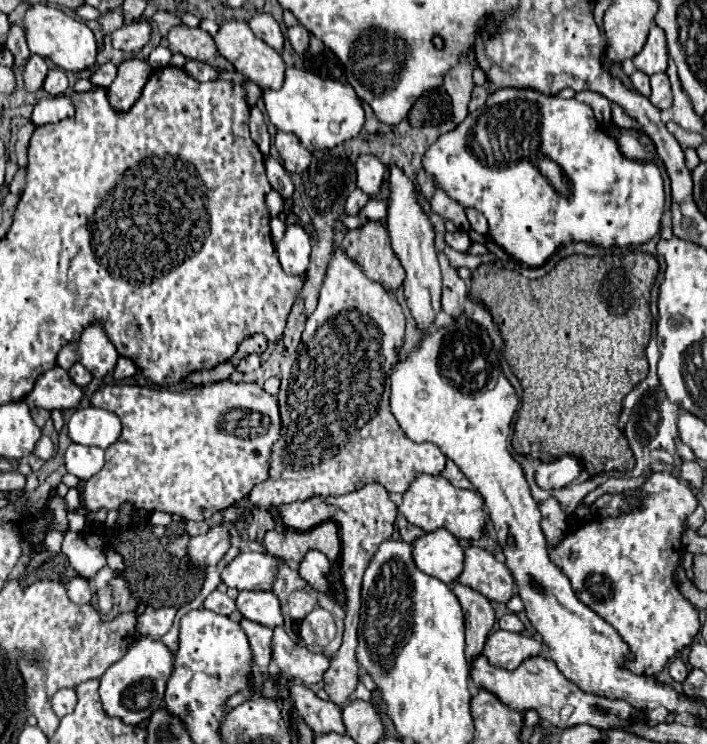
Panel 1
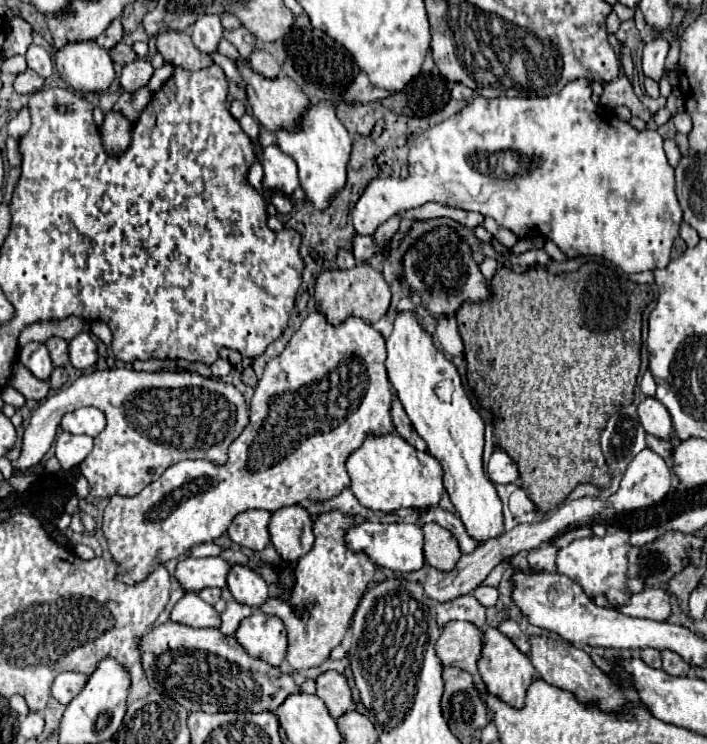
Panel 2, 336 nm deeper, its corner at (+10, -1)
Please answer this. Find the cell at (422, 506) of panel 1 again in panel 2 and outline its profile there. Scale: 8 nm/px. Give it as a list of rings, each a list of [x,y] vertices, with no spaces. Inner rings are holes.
[[[396,431],[388,435],[368,433],[362,447],[356,449],[346,459],[346,469],[350,475],[350,489],[360,505],[372,511],[396,511],[400,507],[432,507],[438,505],[444,491],[442,467],[426,451],[414,449]]]

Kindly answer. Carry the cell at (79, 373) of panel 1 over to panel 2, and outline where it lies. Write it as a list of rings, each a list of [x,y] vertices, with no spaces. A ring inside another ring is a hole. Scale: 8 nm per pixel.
[[[56,367],[56,369],[52,371],[52,375],[50,375],[50,387],[52,387],[52,389],[60,389],[60,387],[66,383],[66,379],[68,379],[66,369],[64,369],[64,367]]]

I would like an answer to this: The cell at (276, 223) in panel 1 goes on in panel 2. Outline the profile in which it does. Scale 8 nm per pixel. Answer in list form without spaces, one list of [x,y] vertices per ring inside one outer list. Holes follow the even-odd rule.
[[[256,161],[250,167],[250,173],[248,173],[248,181],[250,181],[250,185],[254,187],[254,189],[258,189],[258,191],[262,191],[262,165]]]

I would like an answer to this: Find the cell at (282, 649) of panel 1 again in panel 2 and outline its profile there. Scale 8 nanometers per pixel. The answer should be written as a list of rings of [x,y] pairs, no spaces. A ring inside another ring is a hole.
[[[262,611],[252,613],[244,623],[240,623],[234,637],[248,655],[264,659],[274,667],[278,667],[286,655],[286,627],[274,615],[266,615]]]

